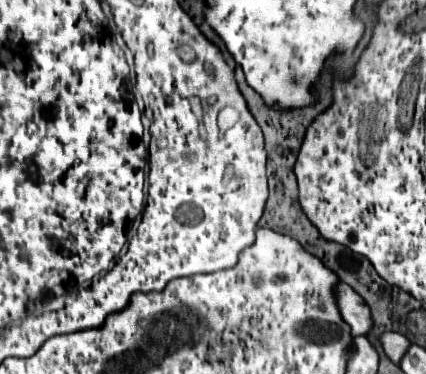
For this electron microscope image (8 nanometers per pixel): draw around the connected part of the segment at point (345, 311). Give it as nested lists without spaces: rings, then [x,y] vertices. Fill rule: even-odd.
[[[342,282],[334,286],[334,296],[336,296],[336,304],[342,320],[350,326],[350,334],[352,336],[366,334],[370,330],[370,318],[368,318],[368,306],[364,306],[364,300]]]

